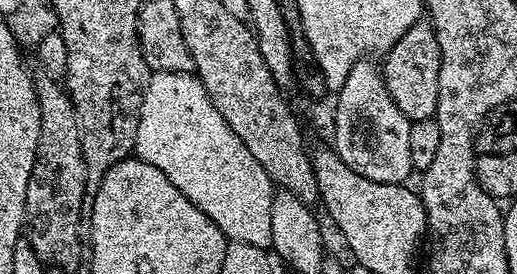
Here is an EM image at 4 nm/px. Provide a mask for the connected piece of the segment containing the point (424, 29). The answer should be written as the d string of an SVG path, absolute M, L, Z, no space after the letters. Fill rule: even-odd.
M417 23L394 43L394 47L383 54L382 76L390 99L398 103L398 111L411 122L433 119L438 107L438 79L440 71L440 47L436 30L428 23Z

